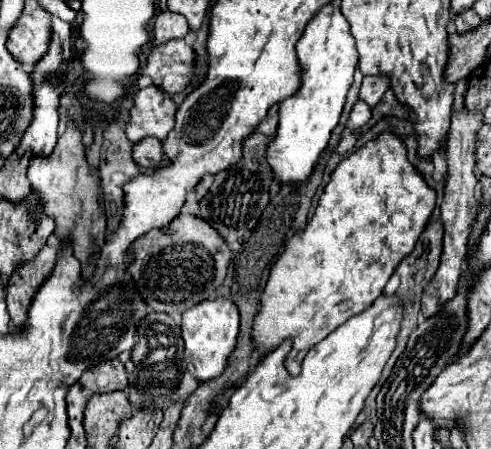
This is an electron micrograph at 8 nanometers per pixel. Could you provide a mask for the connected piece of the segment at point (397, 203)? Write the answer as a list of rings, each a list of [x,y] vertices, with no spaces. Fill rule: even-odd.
[[[382,133],[340,161],[340,165],[330,175],[314,217],[306,223],[304,231],[298,231],[290,237],[284,253],[272,267],[268,285],[260,297],[260,313],[256,315],[256,325],[252,325],[252,339],[256,349],[262,345],[260,355],[268,355],[284,339],[292,339],[292,349],[286,355],[284,365],[290,375],[300,373],[302,359],[312,345],[328,337],[350,317],[368,309],[382,295],[382,289],[398,263],[414,249],[434,205],[436,193],[410,165],[406,159],[404,143],[392,133]]]

